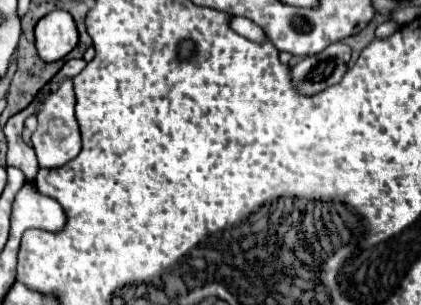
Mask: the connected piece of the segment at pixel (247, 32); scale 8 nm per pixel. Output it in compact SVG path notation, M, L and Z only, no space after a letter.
M233 17L233 19L229 21L229 27L231 27L235 33L239 33L239 35L251 39L251 41L263 41L263 29L261 29L259 25L255 25L253 21L245 19L245 17Z

